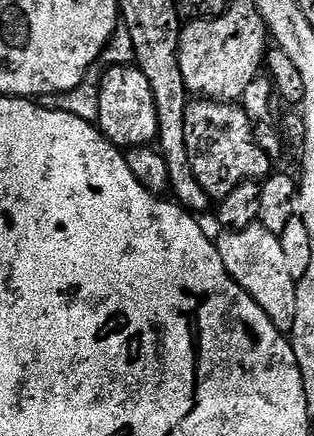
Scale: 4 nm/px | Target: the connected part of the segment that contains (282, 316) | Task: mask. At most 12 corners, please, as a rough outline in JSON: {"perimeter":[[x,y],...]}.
{"perimeter":[[265,224],[216,239],[233,280],[278,328],[297,282]]}

